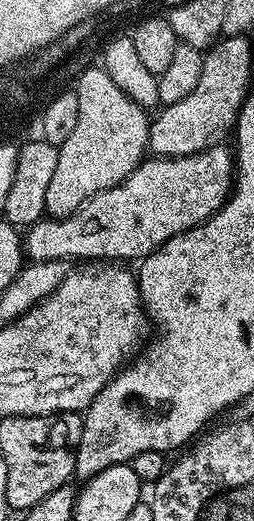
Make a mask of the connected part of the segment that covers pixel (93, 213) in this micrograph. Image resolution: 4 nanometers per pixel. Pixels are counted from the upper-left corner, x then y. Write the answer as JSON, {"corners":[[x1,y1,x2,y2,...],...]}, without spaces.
{"corners":[[227,146,210,148,192,156,179,156,175,160,147,158,138,168,119,184,109,190,98,192,87,203,82,204,71,216,44,218,30,225,22,237,23,250,28,261,39,263,46,260,99,260,95,262,138,262,144,256,156,252,162,244,169,242,182,232,204,224,227,201,235,183,235,157]]}

